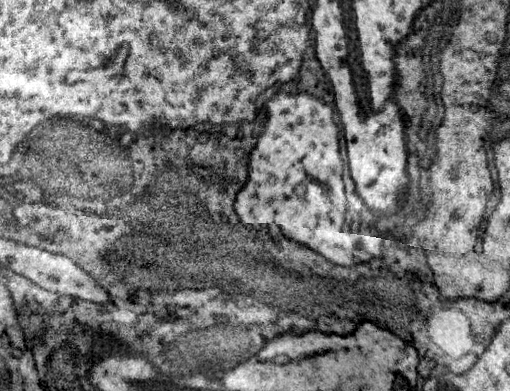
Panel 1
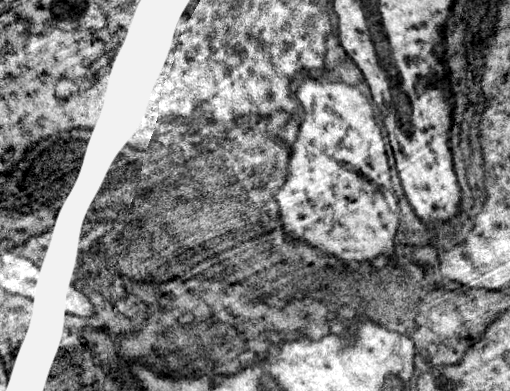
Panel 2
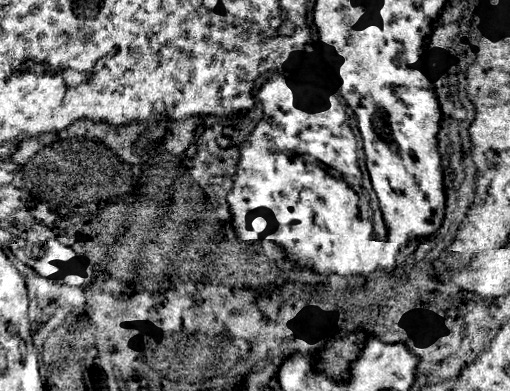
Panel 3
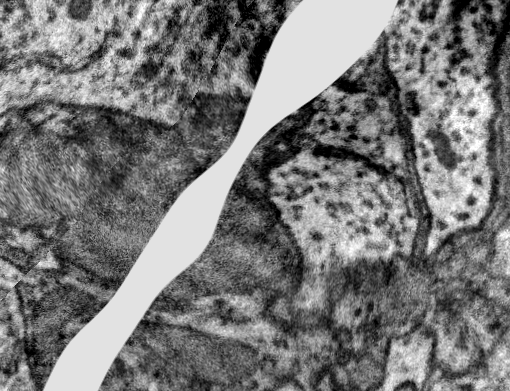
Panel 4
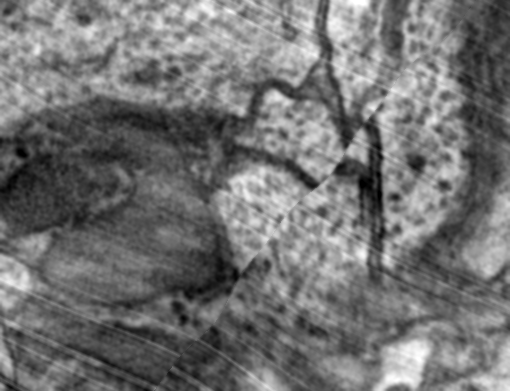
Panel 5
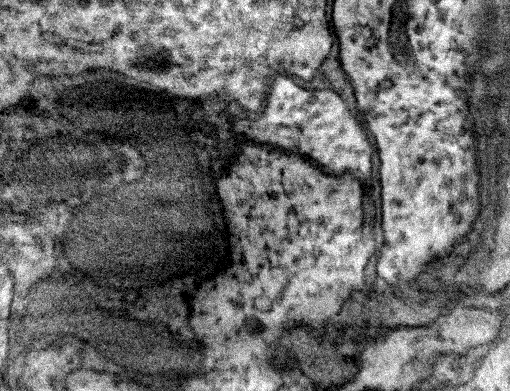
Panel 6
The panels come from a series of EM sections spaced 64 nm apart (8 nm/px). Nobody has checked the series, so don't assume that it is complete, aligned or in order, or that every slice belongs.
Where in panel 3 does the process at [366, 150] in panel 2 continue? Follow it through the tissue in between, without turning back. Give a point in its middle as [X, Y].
[289, 201]

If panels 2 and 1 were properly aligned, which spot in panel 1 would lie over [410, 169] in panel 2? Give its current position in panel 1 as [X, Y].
[363, 169]

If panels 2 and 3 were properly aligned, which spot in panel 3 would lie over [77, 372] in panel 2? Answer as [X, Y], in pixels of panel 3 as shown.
[80, 350]

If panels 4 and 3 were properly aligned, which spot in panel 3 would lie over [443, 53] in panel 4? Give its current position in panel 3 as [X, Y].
[382, 50]

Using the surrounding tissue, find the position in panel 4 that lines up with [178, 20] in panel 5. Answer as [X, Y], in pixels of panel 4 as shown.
[154, 8]

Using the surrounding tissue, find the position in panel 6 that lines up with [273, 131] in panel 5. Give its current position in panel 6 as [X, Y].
[288, 125]

